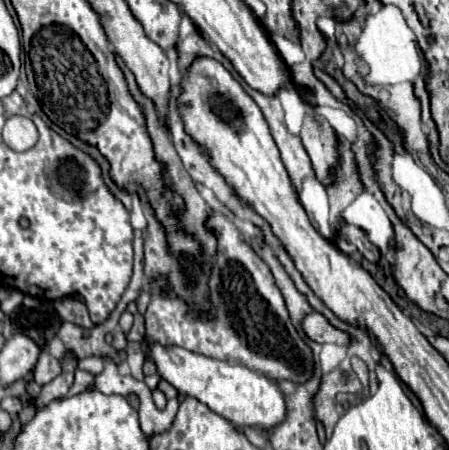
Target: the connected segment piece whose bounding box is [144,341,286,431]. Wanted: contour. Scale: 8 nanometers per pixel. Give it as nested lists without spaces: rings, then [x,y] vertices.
[[[144,341],[144,349],[158,365],[158,373],[162,375],[162,379],[172,383],[178,393],[196,397],[200,403],[208,405],[212,411],[226,417],[234,425],[270,431],[286,419],[286,403],[280,385],[266,375],[260,375],[258,371],[252,371],[238,363],[210,359],[182,347],[162,347],[158,343],[148,345]]]

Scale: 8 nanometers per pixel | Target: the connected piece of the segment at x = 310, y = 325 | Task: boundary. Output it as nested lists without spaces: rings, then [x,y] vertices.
[[[320,313],[306,315],[306,319],[302,321],[302,329],[310,339],[314,339],[318,343],[336,343],[336,345],[344,345],[344,347],[348,347],[348,343],[350,343],[350,335],[346,331],[332,327],[330,321]]]

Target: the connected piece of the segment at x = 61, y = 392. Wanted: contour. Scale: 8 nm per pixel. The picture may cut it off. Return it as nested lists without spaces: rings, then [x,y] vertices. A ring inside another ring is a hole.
[[[70,371],[70,373],[60,373],[60,375],[54,377],[48,385],[42,387],[40,395],[36,397],[36,407],[42,409],[42,407],[46,407],[50,401],[60,399],[60,397],[66,397],[68,391],[70,391],[70,387],[72,387],[72,383],[74,383],[74,371]]]

